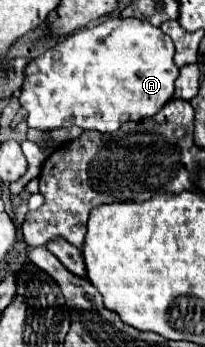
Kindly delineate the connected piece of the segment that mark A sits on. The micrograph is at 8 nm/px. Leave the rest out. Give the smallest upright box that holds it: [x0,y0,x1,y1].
[20,17,178,133]

